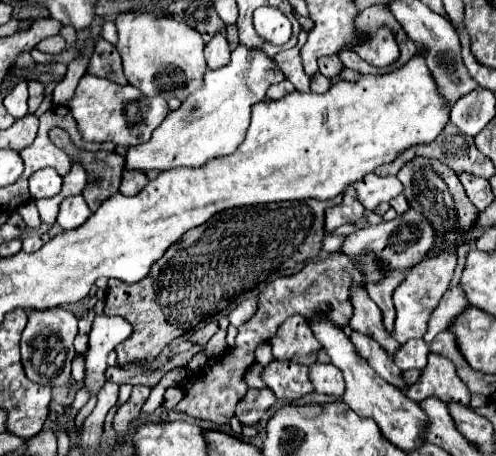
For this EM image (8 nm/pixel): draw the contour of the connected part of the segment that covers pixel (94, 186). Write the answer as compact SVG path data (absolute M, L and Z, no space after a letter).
M52 129L50 141L56 147L60 147L62 151L66 151L72 161L80 163L86 169L88 177L94 177L94 181L88 181L88 185L82 191L82 197L86 199L92 213L102 205L102 201L106 201L108 197L118 193L120 181L122 181L122 171L124 171L122 155L106 153L106 151L98 151L94 155L88 151L80 151L78 147L74 147L70 143L68 133L64 129Z

